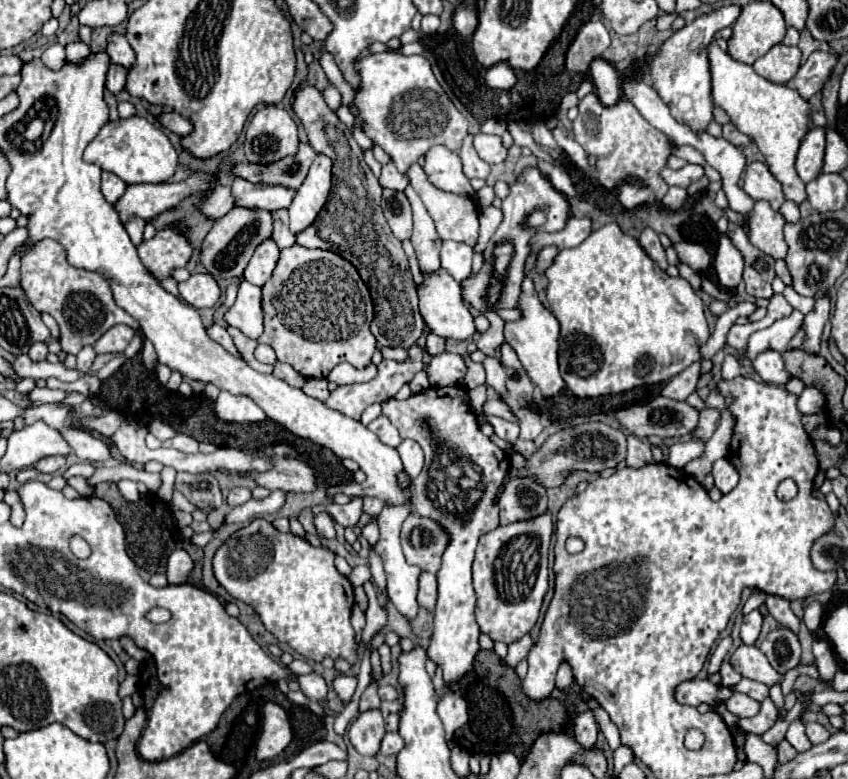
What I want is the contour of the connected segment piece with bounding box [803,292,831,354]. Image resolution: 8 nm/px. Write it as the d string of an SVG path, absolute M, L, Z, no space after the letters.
M823 292L823 296L815 296L815 308L805 316L803 328L807 332L807 340L803 344L805 352L817 354L819 346L821 346L821 334L823 334L823 326L829 318L829 310L831 310L831 302L829 296Z

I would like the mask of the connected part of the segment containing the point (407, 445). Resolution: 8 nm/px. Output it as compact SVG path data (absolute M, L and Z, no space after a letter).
M403 440L397 446L397 452L399 452L401 460L403 460L403 466L405 466L407 474L411 478L419 476L419 472L423 468L423 450L421 450L421 446L415 440Z

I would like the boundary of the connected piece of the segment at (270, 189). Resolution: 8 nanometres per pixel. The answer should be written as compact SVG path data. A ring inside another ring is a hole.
M235 180L233 196L237 198L237 206L247 208L265 208L265 210L279 210L289 208L295 196L293 188L283 188L281 184L251 184L249 180Z

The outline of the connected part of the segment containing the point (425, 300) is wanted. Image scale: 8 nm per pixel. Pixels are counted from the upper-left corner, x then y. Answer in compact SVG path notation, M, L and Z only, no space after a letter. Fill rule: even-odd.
M439 270L433 276L425 276L425 286L417 290L419 292L419 310L425 320L425 324L439 336L443 338L453 338L453 340L469 340L475 336L477 328L473 322L473 316L469 312L469 306L463 302L461 296L461 286L455 282L447 272Z

